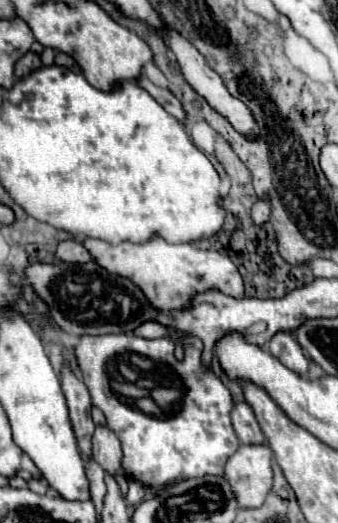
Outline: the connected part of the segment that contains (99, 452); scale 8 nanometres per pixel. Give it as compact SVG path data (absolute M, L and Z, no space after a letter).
M103 425L95 427L93 433L93 459L107 471L107 473L115 473L121 467L121 443L117 439L117 435Z

